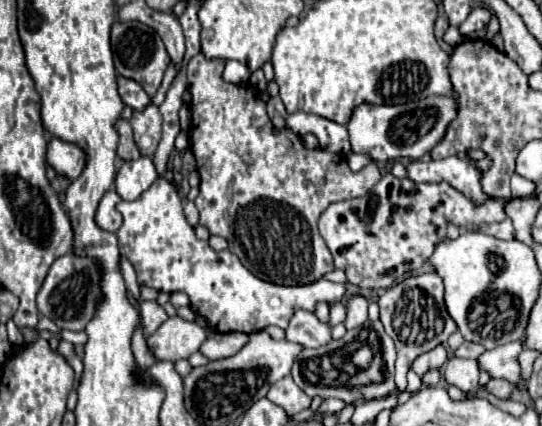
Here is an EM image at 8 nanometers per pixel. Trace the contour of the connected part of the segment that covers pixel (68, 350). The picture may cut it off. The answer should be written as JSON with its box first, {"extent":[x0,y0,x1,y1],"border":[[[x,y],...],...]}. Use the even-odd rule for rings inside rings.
{"extent":[58,340,84,378],"border":[[[61,340],[59,342],[58,351],[62,354],[74,369],[76,378],[81,378],[84,365],[81,356],[78,354],[74,344]]]}

